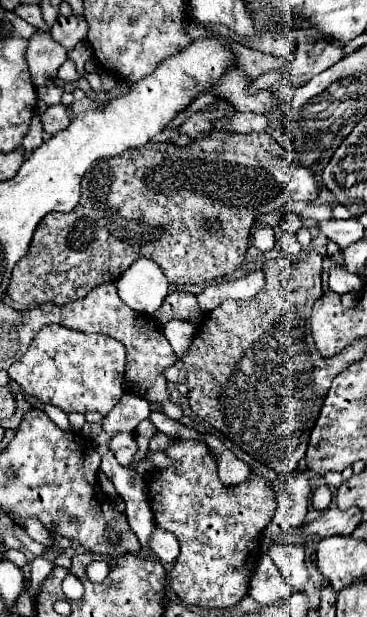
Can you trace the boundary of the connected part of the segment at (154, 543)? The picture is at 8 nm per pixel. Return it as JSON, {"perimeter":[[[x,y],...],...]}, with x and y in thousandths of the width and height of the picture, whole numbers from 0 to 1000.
{"perimeter":[[[425,856],[409,872],[409,885],[441,911],[474,911],[485,901],[485,875],[452,859]]]}

